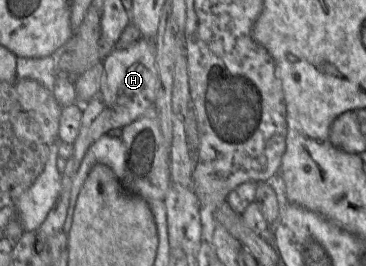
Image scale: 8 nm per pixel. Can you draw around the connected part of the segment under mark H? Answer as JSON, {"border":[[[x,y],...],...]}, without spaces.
{"border":[[[142,37],[126,49],[114,48],[103,59],[104,72],[100,89],[96,95],[83,105],[83,117],[78,137],[73,144],[73,154],[66,160],[66,169],[61,177],[59,197],[47,215],[44,223],[36,230],[37,234],[49,245],[50,239],[63,231],[66,220],[73,180],[81,162],[90,148],[109,131],[135,122],[148,109],[155,108],[158,89],[158,70],[156,65],[156,45],[154,39]]]}

